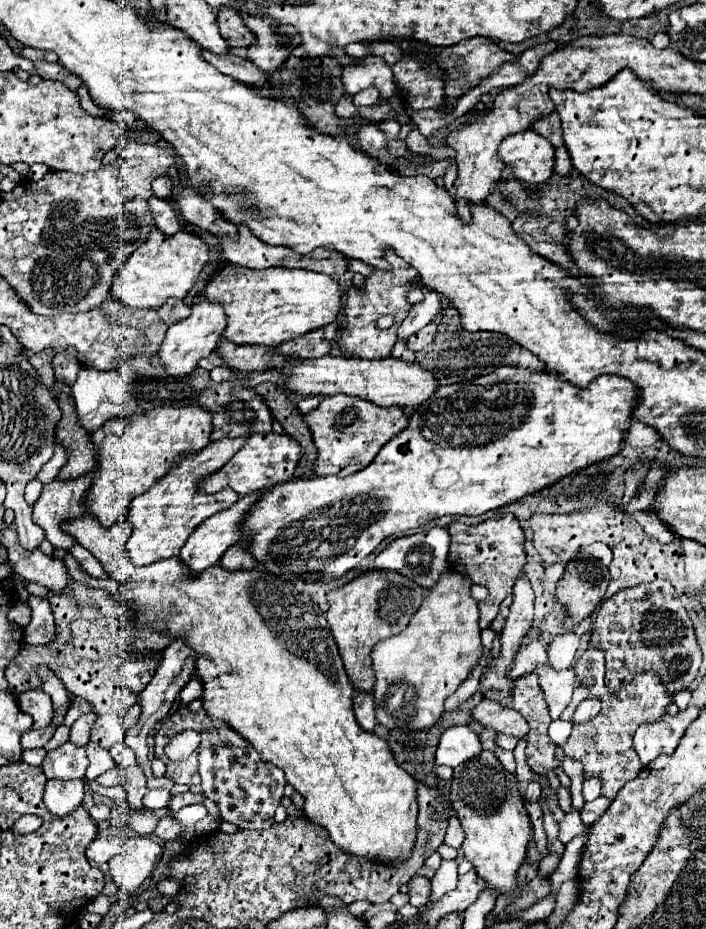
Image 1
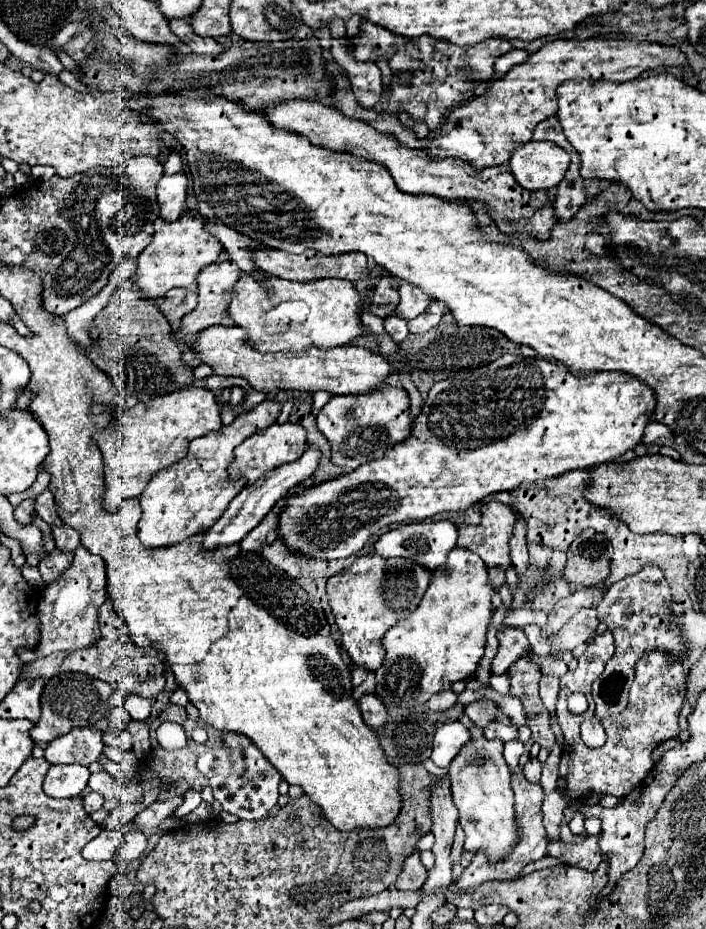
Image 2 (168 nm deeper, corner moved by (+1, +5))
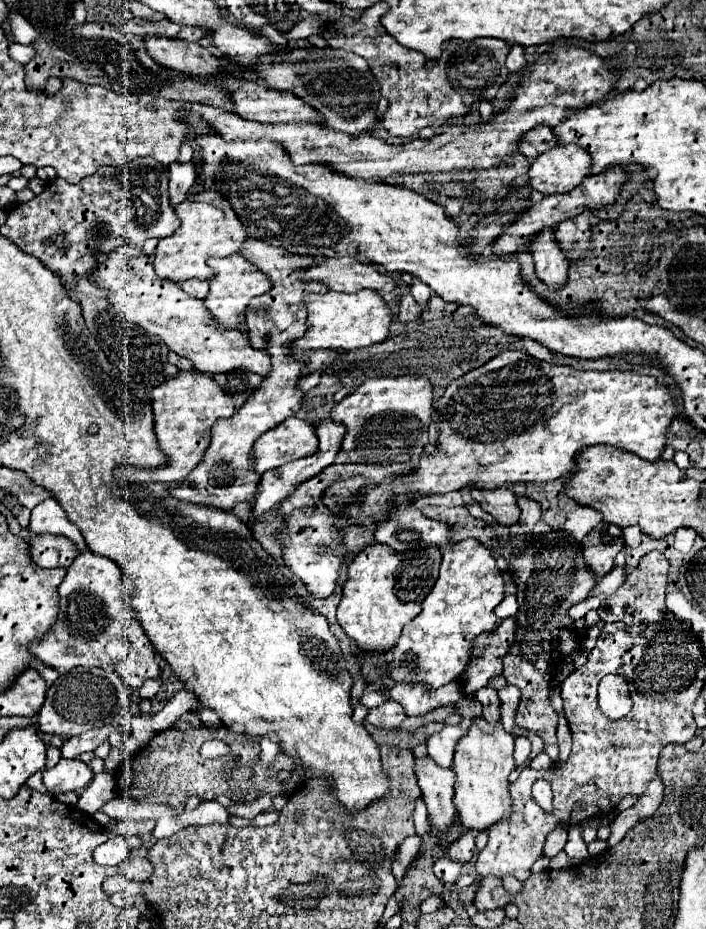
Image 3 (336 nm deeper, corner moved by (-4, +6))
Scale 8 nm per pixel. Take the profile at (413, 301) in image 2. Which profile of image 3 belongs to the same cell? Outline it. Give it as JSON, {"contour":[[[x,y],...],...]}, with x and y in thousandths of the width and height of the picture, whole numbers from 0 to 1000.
{"contour":[[[584,299],[584,306],[581,306],[581,316],[586,319],[586,323],[589,323],[595,329],[601,329],[601,327],[603,327],[603,323],[609,323],[609,319],[612,319],[615,314],[612,314],[612,310],[609,310],[606,306],[601,306],[598,301]]]}

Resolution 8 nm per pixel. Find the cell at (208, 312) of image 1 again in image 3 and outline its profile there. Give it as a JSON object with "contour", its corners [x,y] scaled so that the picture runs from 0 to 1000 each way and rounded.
{"contour":[[[329,273],[320,278],[297,278],[295,286],[306,291],[303,299],[297,301],[297,314],[289,321],[292,332],[303,340],[303,347],[320,355],[337,353],[346,347],[348,332],[360,319],[368,319],[382,312],[382,301],[357,284],[351,282],[343,273]]]}

